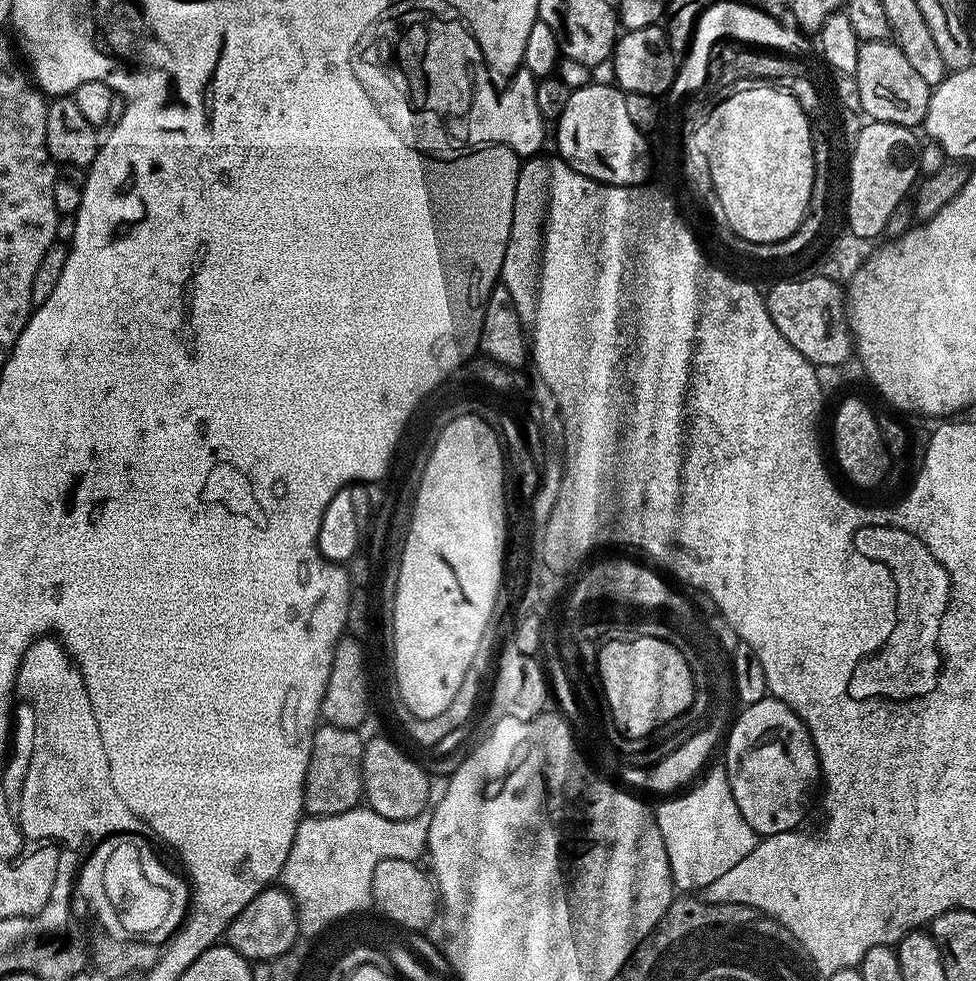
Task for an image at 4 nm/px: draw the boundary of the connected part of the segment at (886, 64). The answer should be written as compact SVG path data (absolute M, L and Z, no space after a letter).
M888 40L861 43L858 50L858 66L855 70L862 113L869 121L886 122L903 128L919 129L930 106L932 88L910 66L910 58L902 54L899 44Z

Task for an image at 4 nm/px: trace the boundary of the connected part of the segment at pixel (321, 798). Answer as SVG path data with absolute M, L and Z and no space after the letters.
M321 723L310 738L308 769L302 779L302 808L310 816L333 816L357 807L364 791L362 754L364 740L359 731Z

